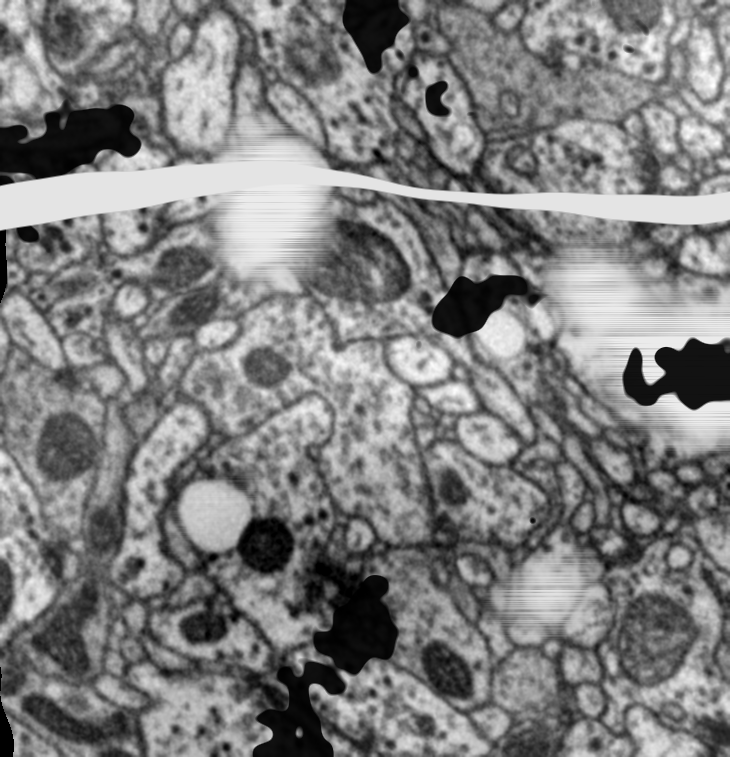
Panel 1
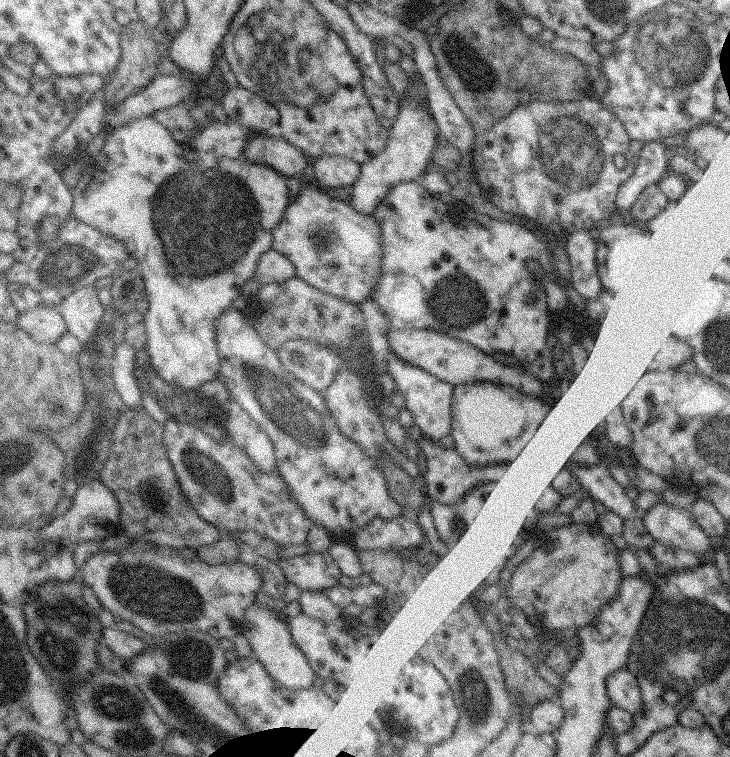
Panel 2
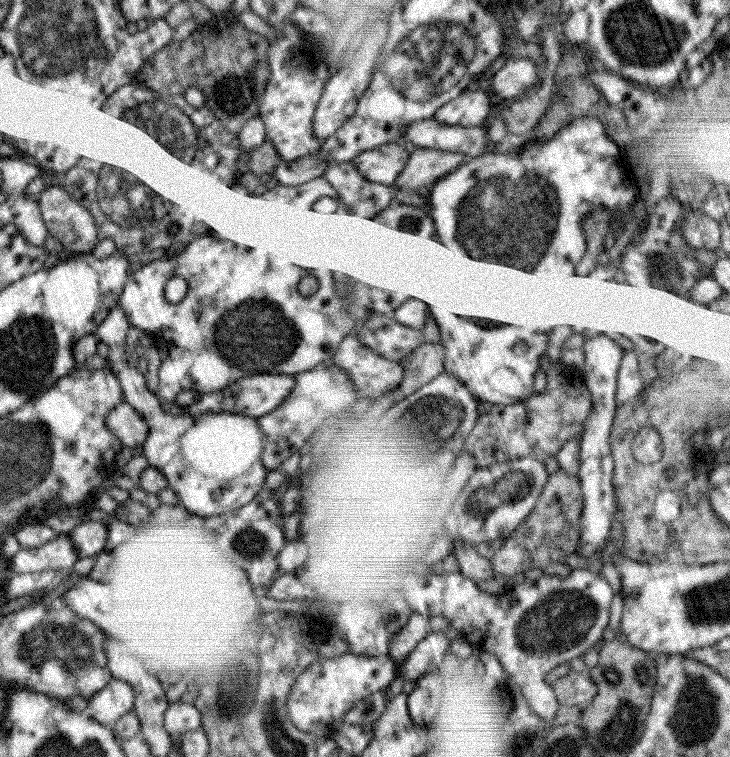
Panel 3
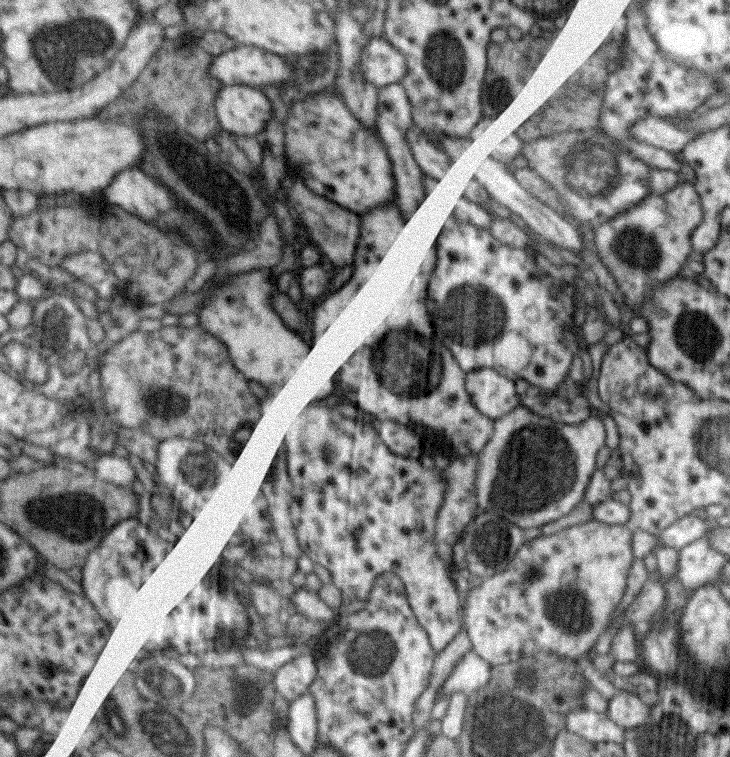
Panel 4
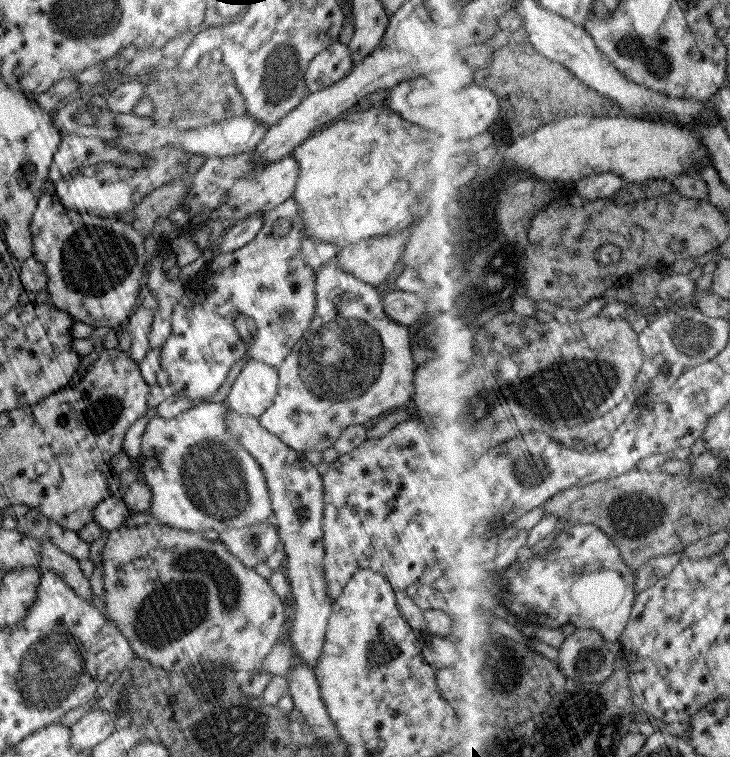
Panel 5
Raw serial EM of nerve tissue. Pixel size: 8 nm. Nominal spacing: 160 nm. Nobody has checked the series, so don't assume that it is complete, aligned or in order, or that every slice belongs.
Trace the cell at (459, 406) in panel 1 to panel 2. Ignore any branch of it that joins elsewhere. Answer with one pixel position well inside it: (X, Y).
(492, 424)

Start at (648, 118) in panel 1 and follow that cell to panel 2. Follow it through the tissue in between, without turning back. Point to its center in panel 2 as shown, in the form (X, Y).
(649, 167)

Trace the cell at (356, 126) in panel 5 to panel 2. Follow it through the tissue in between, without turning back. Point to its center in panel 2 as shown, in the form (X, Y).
(340, 171)

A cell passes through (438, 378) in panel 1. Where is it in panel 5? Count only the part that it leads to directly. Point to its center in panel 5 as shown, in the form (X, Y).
(255, 391)

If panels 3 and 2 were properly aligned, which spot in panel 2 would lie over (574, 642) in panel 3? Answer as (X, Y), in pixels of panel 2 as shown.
(125, 604)

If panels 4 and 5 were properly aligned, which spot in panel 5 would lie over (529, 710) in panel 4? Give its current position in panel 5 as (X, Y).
(208, 714)

